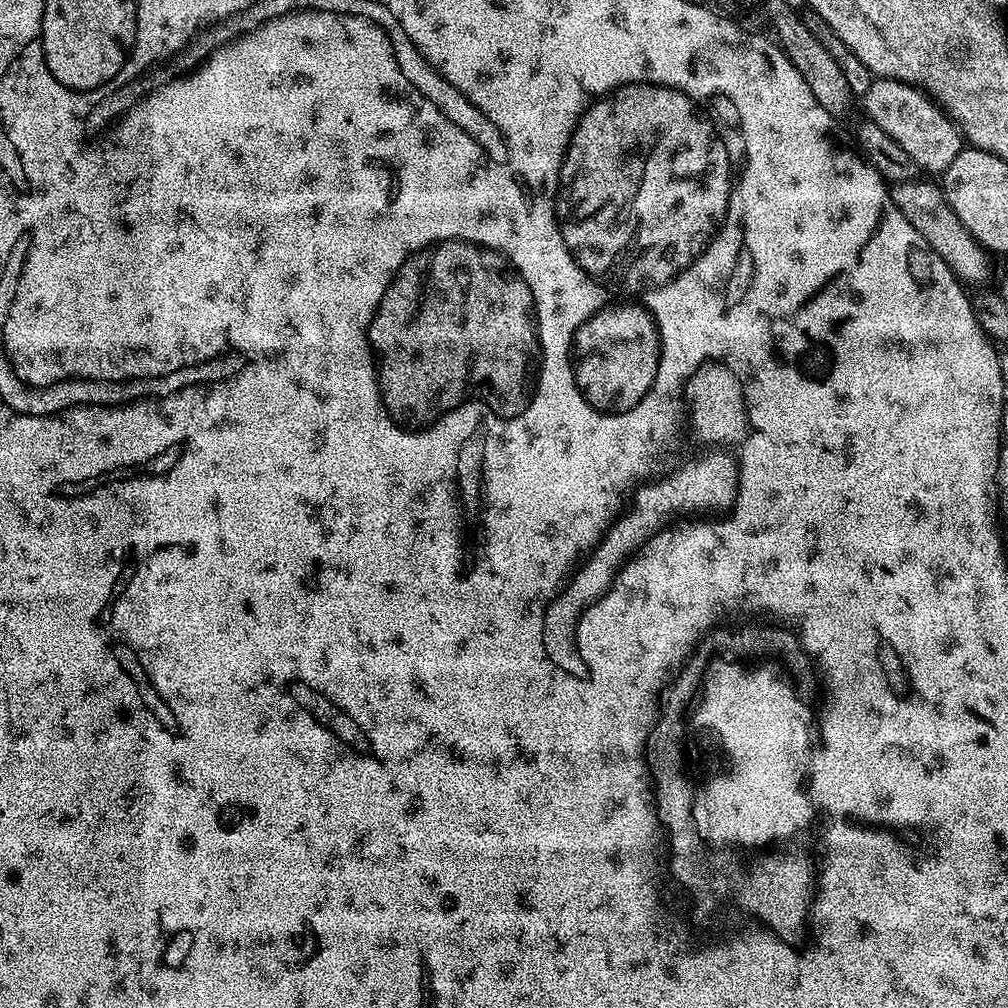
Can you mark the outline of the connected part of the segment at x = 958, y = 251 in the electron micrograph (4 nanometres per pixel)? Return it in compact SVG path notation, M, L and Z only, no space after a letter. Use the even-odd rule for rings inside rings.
M905 178L891 185L890 191L894 206L902 210L902 218L926 238L926 242L950 266L950 270L961 281L976 280L984 268L982 249L976 239L962 226L962 222L944 197L944 189L939 183L931 184L928 180L912 180Z

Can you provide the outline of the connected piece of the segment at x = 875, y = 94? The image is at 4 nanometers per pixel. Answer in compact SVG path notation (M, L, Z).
M873 79L870 90L862 97L863 115L873 120L902 150L913 165L925 168L928 172L942 174L958 158L962 147L961 131L940 114L939 110L919 92L920 88L904 84L901 80Z

